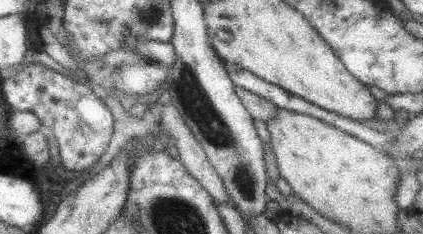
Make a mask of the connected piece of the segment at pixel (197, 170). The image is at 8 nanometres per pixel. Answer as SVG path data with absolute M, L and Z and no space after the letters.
M171 104L160 110L160 126L170 134L179 151L179 159L186 169L201 183L215 202L228 202L228 192L224 182L209 162L204 148L193 136L190 126L183 120L181 113Z

